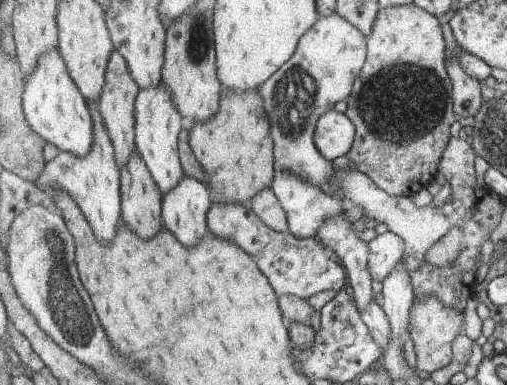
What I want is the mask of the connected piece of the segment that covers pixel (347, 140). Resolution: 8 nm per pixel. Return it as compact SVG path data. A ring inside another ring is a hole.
M333 110L320 119L315 139L323 156L333 161L340 156L346 156L353 149L356 125L346 113Z

